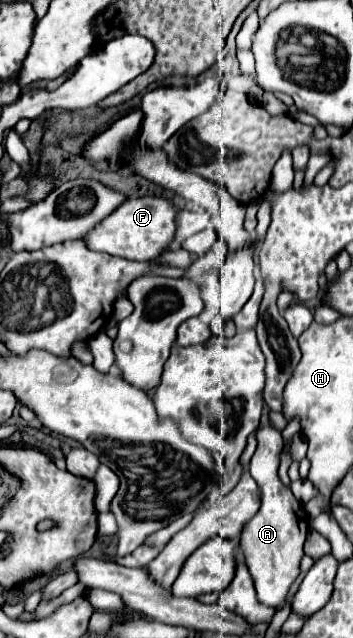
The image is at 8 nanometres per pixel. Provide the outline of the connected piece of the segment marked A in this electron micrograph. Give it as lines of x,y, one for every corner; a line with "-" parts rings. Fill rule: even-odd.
265,405
263,409
263,419
255,431
257,437
257,451
251,459
249,471
253,479
261,487
261,509
259,513
245,525
241,533
241,553
245,557
245,563
249,567
249,573
253,575
255,589
257,589
257,599
263,605
269,605
273,609
279,609
287,595
291,585
295,583
297,575
301,573
299,565
305,555
303,543
307,537
309,529
309,517
303,511
301,503
293,497
293,493
279,481
277,477
277,467
279,467
279,453
283,449
283,437
281,431
277,431
271,421
269,421
269,409

